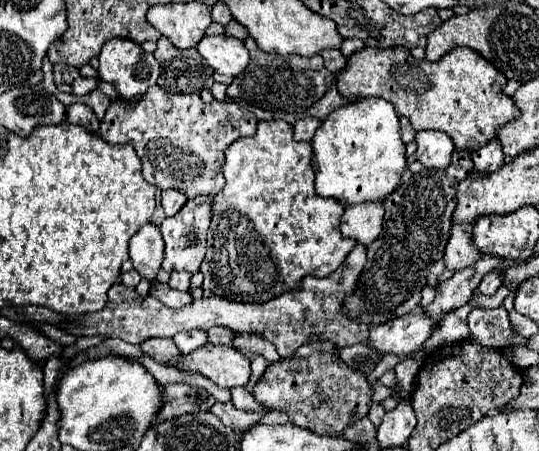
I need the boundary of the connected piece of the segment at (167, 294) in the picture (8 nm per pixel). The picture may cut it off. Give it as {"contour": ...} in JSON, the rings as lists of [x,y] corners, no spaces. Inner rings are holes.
{"contour":[[[159,283],[159,287],[155,287],[153,297],[159,299],[161,303],[165,303],[165,305],[171,307],[171,309],[179,309],[179,307],[185,307],[187,303],[193,303],[191,293],[175,291],[175,289],[171,289],[169,285],[165,285],[165,283]]]}

